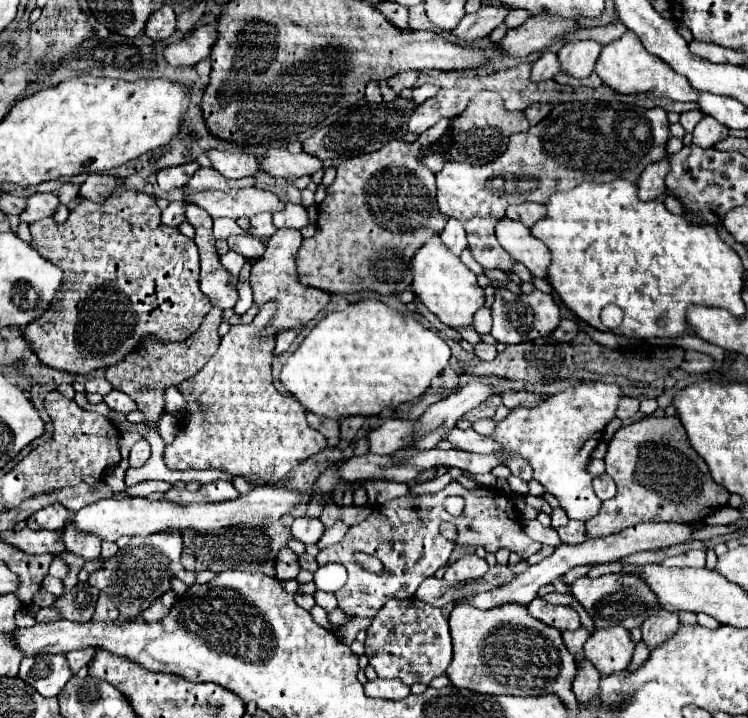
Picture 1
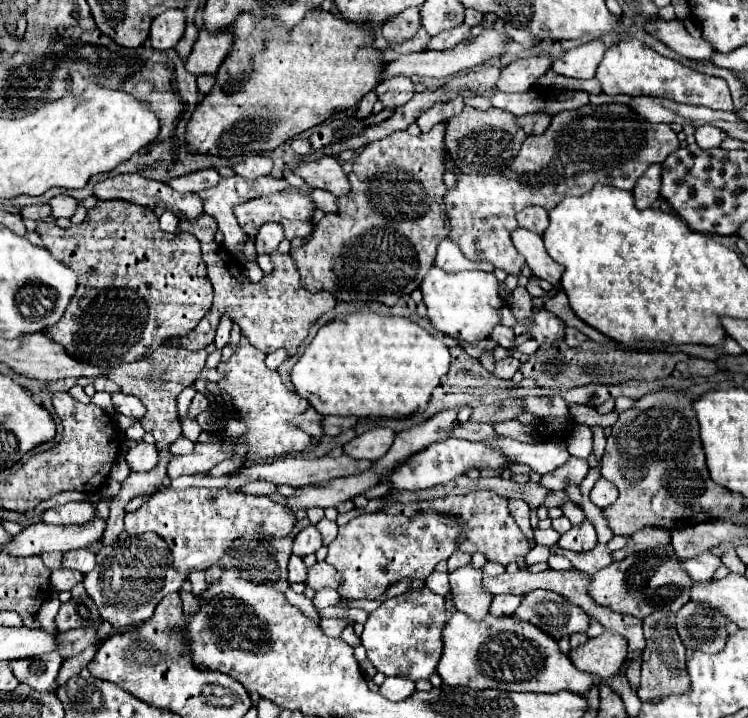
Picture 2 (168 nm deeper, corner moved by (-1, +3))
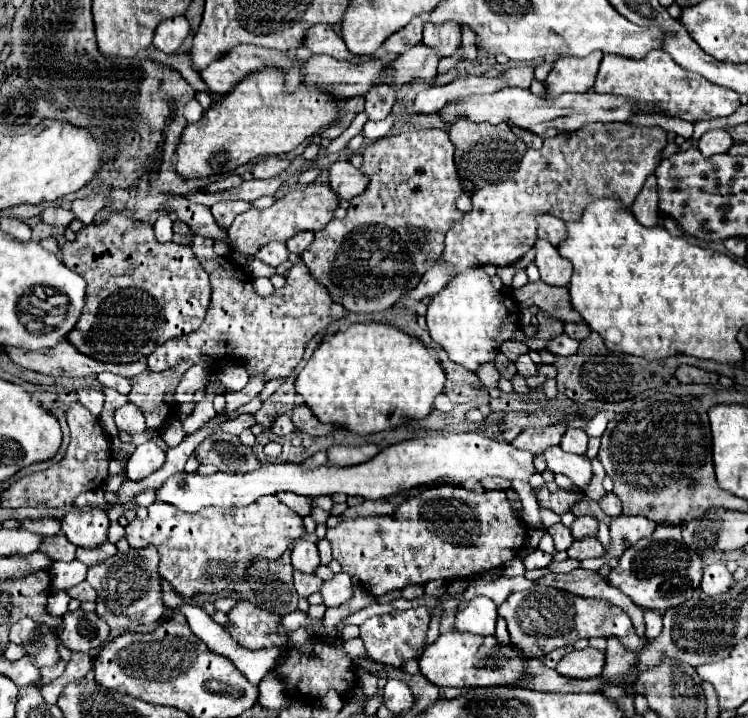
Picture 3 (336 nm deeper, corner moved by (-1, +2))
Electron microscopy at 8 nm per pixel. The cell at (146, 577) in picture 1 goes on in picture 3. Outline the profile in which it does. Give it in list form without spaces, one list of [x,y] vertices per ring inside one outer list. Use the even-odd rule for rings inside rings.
[[[130,549],[128,553],[118,551],[108,557],[104,563],[92,565],[88,569],[86,581],[96,589],[96,615],[106,621],[112,629],[128,629],[130,625],[150,625],[164,615],[162,603],[162,579],[158,573],[160,555],[156,549],[150,549],[152,555],[142,555],[144,551]]]

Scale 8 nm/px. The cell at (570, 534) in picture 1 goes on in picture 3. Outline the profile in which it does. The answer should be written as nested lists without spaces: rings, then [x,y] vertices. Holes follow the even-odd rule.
[[[588,535],[588,537],[582,537],[582,539],[574,539],[574,543],[568,549],[568,557],[580,559],[580,561],[590,559],[590,557],[600,557],[602,553],[604,553],[604,547],[594,535]]]

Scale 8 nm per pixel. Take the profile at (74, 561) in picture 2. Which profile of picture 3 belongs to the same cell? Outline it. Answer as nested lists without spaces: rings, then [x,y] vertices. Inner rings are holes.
[[[74,559],[72,563],[56,561],[52,565],[52,571],[50,571],[52,587],[62,591],[62,589],[68,589],[68,587],[72,587],[76,583],[82,583],[86,579],[86,571],[88,571],[88,565],[80,563],[78,559]]]

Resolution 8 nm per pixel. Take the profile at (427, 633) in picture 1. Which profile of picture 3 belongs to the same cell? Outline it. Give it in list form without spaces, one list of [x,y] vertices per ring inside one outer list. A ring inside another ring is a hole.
[[[418,605],[416,609],[408,611],[394,609],[390,613],[366,619],[360,625],[360,639],[364,641],[370,659],[394,669],[402,669],[404,663],[408,663],[410,659],[420,659],[422,651],[426,649],[428,623],[430,623],[430,609],[426,605]]]

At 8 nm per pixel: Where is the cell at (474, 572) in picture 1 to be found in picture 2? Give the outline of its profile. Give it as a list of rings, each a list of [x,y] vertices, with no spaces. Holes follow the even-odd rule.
[[[468,564],[456,572],[450,572],[450,586],[456,610],[464,612],[472,620],[482,620],[488,614],[492,594],[482,586],[482,570]]]

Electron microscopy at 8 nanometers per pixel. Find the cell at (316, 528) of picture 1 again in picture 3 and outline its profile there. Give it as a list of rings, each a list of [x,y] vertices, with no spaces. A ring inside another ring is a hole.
[[[298,539],[292,547],[292,565],[294,569],[312,575],[314,569],[320,565],[320,555],[318,555],[318,547],[316,543],[304,539]]]

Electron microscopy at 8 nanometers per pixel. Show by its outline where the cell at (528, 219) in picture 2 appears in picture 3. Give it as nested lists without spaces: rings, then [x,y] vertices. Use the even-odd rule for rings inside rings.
[[[548,213],[536,215],[536,223],[538,223],[538,237],[550,241],[552,245],[558,245],[566,235],[564,221],[554,215],[548,215]]]

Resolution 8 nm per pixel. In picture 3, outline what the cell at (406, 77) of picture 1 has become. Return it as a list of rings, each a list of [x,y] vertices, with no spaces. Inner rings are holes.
[[[374,85],[368,93],[366,93],[366,113],[372,121],[380,121],[384,119],[392,107],[396,103],[396,89],[392,89],[390,85]]]

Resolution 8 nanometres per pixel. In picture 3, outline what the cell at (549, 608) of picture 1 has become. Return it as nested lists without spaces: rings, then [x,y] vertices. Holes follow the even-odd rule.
[[[534,585],[532,589],[512,593],[500,607],[498,615],[506,619],[512,645],[520,647],[524,655],[544,657],[550,651],[572,645],[582,637],[610,637],[616,635],[626,649],[640,649],[646,637],[638,637],[634,633],[630,617],[618,607],[600,601],[600,599],[584,599],[554,587]]]

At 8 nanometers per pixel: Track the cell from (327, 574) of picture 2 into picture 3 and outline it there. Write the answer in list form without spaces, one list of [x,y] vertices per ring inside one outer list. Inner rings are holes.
[[[336,573],[332,579],[324,581],[320,587],[320,595],[326,607],[338,607],[346,603],[352,595],[352,581],[348,573]]]

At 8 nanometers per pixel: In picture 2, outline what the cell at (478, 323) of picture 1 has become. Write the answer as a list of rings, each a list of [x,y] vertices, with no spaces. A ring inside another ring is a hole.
[[[496,326],[494,330],[492,330],[492,334],[490,334],[490,338],[494,340],[494,342],[498,342],[502,348],[506,348],[506,350],[512,350],[512,348],[516,348],[516,334],[514,334],[514,330],[512,328],[508,328],[508,326]]]

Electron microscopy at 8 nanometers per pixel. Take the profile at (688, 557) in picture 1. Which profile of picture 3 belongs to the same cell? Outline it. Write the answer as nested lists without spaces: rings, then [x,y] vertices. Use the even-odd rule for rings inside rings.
[[[710,563],[704,567],[704,575],[702,575],[702,591],[706,595],[718,595],[728,591],[732,583],[732,573],[722,565],[722,563]]]

